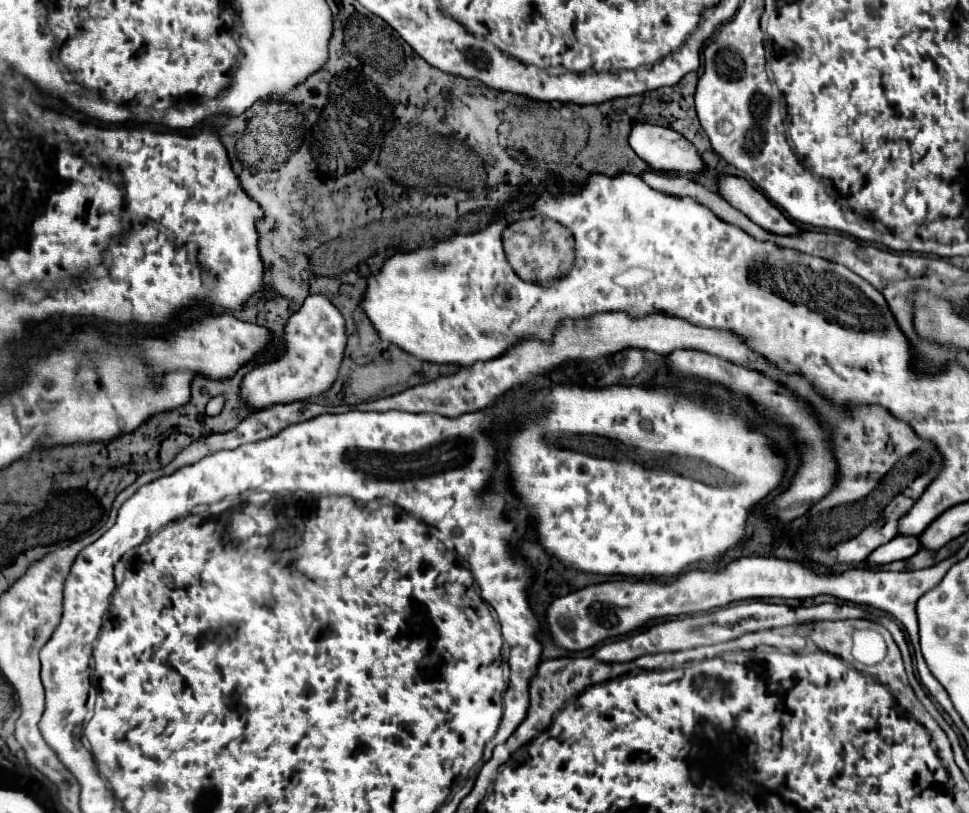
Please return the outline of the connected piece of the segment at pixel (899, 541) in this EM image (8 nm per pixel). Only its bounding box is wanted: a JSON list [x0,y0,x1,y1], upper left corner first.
[871,535,921,565]

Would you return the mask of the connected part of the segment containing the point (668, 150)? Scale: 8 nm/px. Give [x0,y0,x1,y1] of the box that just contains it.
[629,125,705,173]

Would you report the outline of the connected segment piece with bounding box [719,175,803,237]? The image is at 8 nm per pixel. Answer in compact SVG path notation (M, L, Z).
M721 177L719 179L719 193L741 213L745 213L753 223L763 227L769 233L777 235L791 235L797 237L803 233L793 221L789 221L761 191L753 189L749 181L741 177Z

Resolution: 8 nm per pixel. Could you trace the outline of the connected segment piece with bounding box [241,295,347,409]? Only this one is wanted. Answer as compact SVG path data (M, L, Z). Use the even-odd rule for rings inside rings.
M307 297L303 306L285 325L286 350L267 364L256 365L241 383L241 399L254 409L265 409L275 403L293 403L317 397L337 379L337 367L345 349L345 319L335 305L323 297Z

